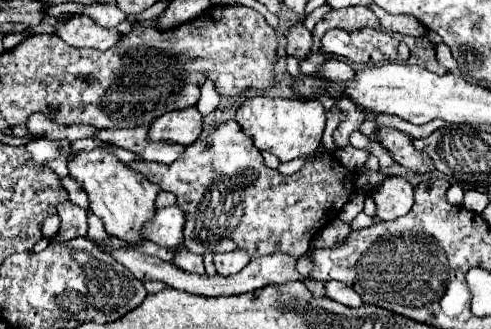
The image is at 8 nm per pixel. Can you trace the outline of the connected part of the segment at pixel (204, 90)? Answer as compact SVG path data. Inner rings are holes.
M206 81L203 87L201 87L200 99L196 105L196 108L203 116L206 116L217 109L219 102L220 95L217 93L213 82Z

